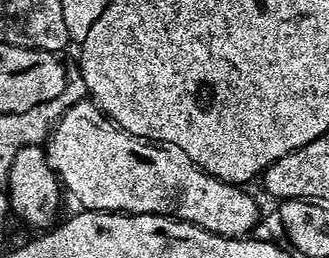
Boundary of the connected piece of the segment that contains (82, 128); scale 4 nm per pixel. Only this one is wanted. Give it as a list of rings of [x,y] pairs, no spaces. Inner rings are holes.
[[[81,100],[71,106],[55,123],[54,129],[46,143],[48,163],[52,171],[60,179],[60,185],[81,202],[85,211],[98,210],[106,214],[157,214],[167,218],[177,218],[183,222],[194,224],[198,228],[206,228],[206,232],[214,232],[227,238],[242,238],[253,233],[252,230],[260,222],[260,206],[247,193],[247,189],[232,186],[228,182],[219,182],[206,171],[199,170],[182,152],[182,148],[153,144],[131,138],[127,129],[116,125],[106,117],[99,108],[88,100]]]

